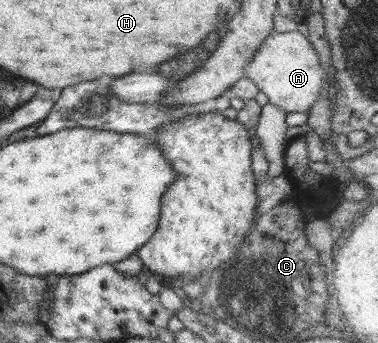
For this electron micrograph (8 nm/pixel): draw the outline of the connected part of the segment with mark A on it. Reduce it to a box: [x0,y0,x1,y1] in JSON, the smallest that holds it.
[242,31,327,114]

